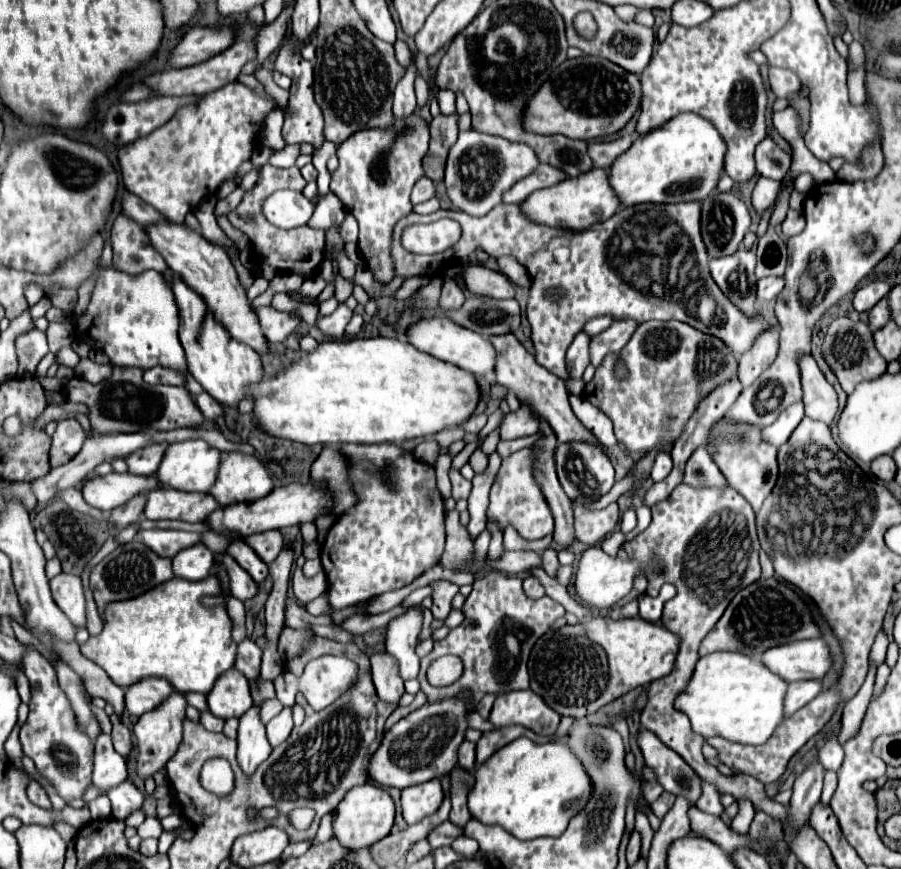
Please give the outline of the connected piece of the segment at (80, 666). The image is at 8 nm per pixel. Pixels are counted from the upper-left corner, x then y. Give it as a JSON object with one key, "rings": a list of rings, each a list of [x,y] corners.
{"rings":[[[76,642],[58,644],[56,648],[62,650],[64,658],[68,658],[68,662],[70,662],[70,666],[74,666],[78,674],[82,674],[84,684],[88,686],[88,692],[92,692],[92,696],[100,696],[100,698],[112,702],[114,712],[118,716],[122,716],[122,710],[124,710],[124,688],[116,686],[94,662],[84,658],[80,654],[80,648],[78,648]]]}

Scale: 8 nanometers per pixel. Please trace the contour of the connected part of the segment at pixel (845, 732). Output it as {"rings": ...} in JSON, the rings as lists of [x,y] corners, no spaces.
{"rings":[[[870,666],[868,670],[868,676],[866,676],[866,682],[862,684],[862,688],[858,690],[858,694],[844,704],[842,708],[842,732],[838,736],[838,742],[844,746],[846,740],[850,740],[852,736],[856,736],[862,720],[864,720],[864,714],[866,714],[866,708],[868,708],[868,702],[872,698],[872,686],[874,686],[874,676],[876,676],[876,668]]]}

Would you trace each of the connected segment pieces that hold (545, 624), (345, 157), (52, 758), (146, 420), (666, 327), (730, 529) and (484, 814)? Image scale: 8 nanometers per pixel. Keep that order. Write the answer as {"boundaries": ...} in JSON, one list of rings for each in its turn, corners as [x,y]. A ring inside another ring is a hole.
{"boundaries":[[[[488,570],[484,576],[474,580],[472,592],[466,598],[462,612],[466,614],[466,622],[458,628],[450,630],[450,634],[434,642],[434,650],[422,658],[420,664],[420,686],[426,692],[428,700],[444,700],[458,696],[460,690],[470,690],[472,702],[478,704],[484,694],[506,694],[510,690],[524,690],[530,686],[528,676],[528,656],[536,640],[550,628],[550,624],[564,616],[564,608],[552,598],[544,596],[538,600],[528,598],[522,592],[522,580],[516,576],[504,576],[502,572]],[[444,654],[454,654],[464,664],[464,674],[450,686],[436,688],[426,680],[426,668],[430,666],[430,658],[436,660]]],[[[414,110],[406,118],[396,118],[392,126],[360,130],[338,146],[340,164],[332,172],[330,190],[358,220],[358,248],[366,258],[370,272],[382,282],[390,282],[394,278],[394,264],[390,260],[392,228],[402,216],[412,212],[410,192],[414,182],[424,174],[422,158],[428,150],[428,142],[428,120],[424,120],[420,112]]],[[[26,646],[24,650],[22,670],[28,676],[30,690],[32,690],[30,714],[26,724],[20,728],[20,742],[24,754],[34,760],[38,772],[54,784],[54,788],[66,802],[72,798],[82,798],[84,790],[92,780],[92,756],[94,756],[92,744],[76,728],[74,712],[64,692],[58,686],[54,668],[34,646]]],[[[114,366],[108,380],[102,384],[90,384],[74,376],[66,386],[64,394],[68,402],[78,402],[88,406],[88,418],[94,434],[118,434],[118,432],[140,432],[144,428],[152,430],[172,430],[178,426],[198,426],[202,424],[202,414],[194,404],[194,398],[186,388],[156,384],[152,390],[142,380],[144,368]]],[[[650,320],[636,328],[620,354],[604,358],[590,388],[584,388],[584,396],[612,420],[614,434],[628,452],[670,452],[698,402],[718,384],[736,378],[736,372],[738,358],[730,352],[726,342],[678,320]],[[618,362],[624,362],[628,370],[626,378],[614,374]]],[[[680,484],[664,502],[658,502],[652,508],[652,522],[650,526],[638,534],[632,542],[624,544],[630,558],[648,560],[652,554],[656,554],[664,562],[662,574],[650,574],[648,576],[648,590],[646,594],[658,596],[662,584],[670,582],[676,586],[676,596],[664,604],[662,624],[680,636],[680,650],[676,656],[674,670],[654,680],[648,688],[648,704],[642,710],[640,724],[654,732],[668,748],[678,752],[686,764],[702,778],[718,786],[722,794],[732,794],[738,798],[752,800],[756,810],[764,810],[770,816],[780,818],[780,822],[788,814],[788,806],[772,802],[764,794],[764,784],[754,780],[752,776],[738,774],[738,776],[722,776],[712,764],[708,764],[702,756],[702,744],[704,738],[694,734],[690,728],[690,720],[684,716],[684,712],[678,712],[674,708],[674,700],[682,688],[690,682],[690,676],[694,674],[694,664],[700,658],[698,648],[702,640],[706,638],[706,632],[714,628],[714,624],[720,620],[722,612],[726,610],[728,602],[748,584],[756,582],[760,578],[760,562],[758,562],[758,550],[760,542],[756,536],[756,524],[754,524],[754,510],[750,508],[750,502],[734,492],[732,486],[726,488],[690,488],[688,484]]],[[[518,738],[506,748],[500,748],[486,764],[478,766],[474,772],[476,782],[468,794],[468,808],[474,818],[478,818],[484,824],[498,824],[512,836],[520,840],[532,840],[532,838],[558,838],[568,822],[582,812],[582,808],[590,802],[590,796],[594,794],[594,784],[590,780],[590,774],[586,772],[580,758],[566,746],[564,742],[550,742],[550,744],[536,744],[528,738]]]]}

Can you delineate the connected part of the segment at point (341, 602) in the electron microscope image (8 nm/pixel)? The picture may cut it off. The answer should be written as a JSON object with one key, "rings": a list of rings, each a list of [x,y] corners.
{"rings":[[[344,444],[342,452],[350,458],[350,478],[358,494],[358,504],[336,520],[322,544],[322,566],[328,578],[328,606],[342,610],[362,604],[382,592],[408,586],[428,568],[440,562],[444,550],[444,502],[436,488],[436,474],[430,464],[424,464],[396,444]]]}

